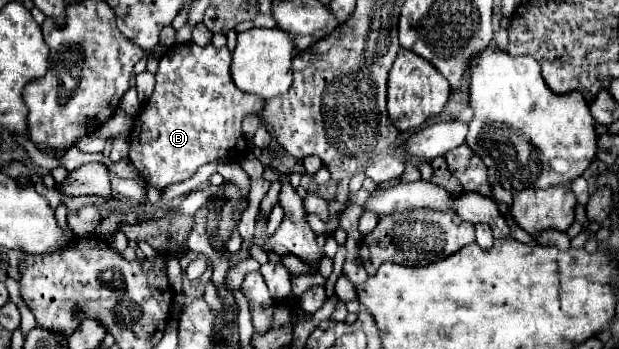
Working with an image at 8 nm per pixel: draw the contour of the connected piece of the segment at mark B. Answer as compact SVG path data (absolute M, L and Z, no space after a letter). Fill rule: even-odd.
M193 42L167 48L163 58L159 60L159 72L155 74L155 90L147 104L141 108L129 136L129 160L149 186L165 188L169 184L189 180L199 166L219 158L236 159L247 148L248 141L241 130L242 121L247 114L261 112L263 98L255 94L243 94L231 82L229 66L231 52L227 48L215 48L213 44L201 48Z

